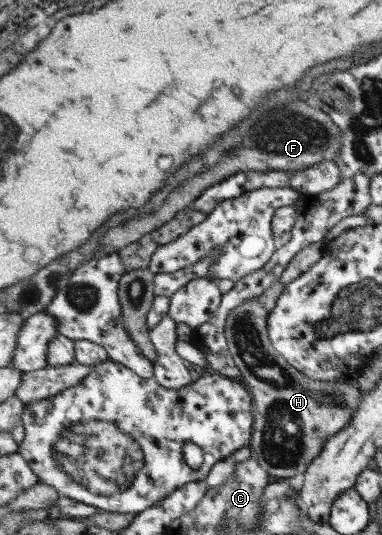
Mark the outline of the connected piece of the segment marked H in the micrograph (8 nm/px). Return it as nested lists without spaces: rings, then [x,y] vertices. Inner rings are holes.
[[[251,298],[242,302],[228,315],[226,336],[230,352],[242,372],[242,381],[251,389],[255,398],[255,430],[251,438],[250,448],[257,461],[269,471],[272,479],[299,480],[309,465],[319,457],[326,442],[339,433],[341,429],[351,425],[351,417],[361,403],[363,392],[351,386],[347,379],[323,382],[315,380],[297,370],[287,359],[275,349],[269,338],[270,311],[259,298]]]

